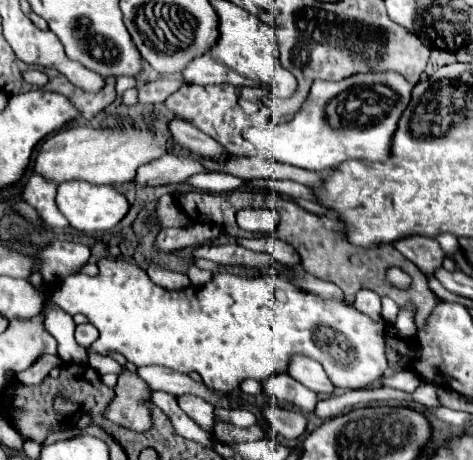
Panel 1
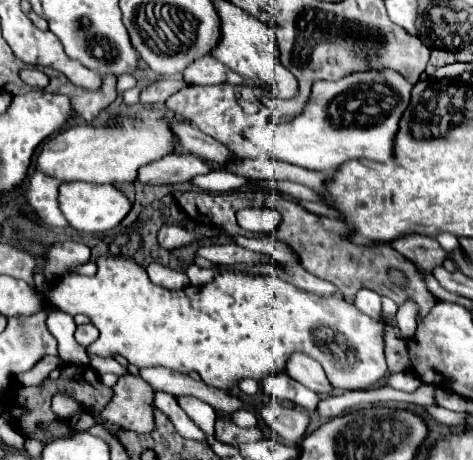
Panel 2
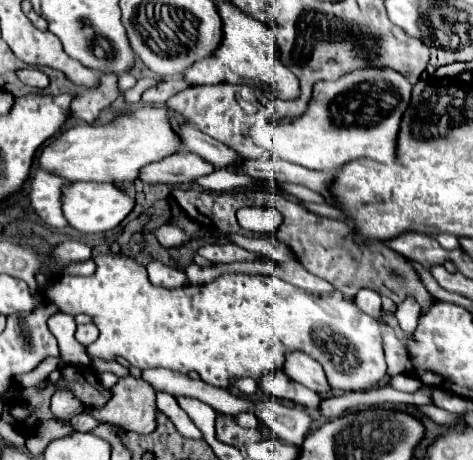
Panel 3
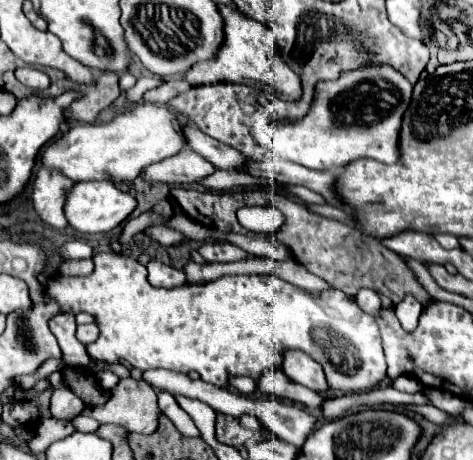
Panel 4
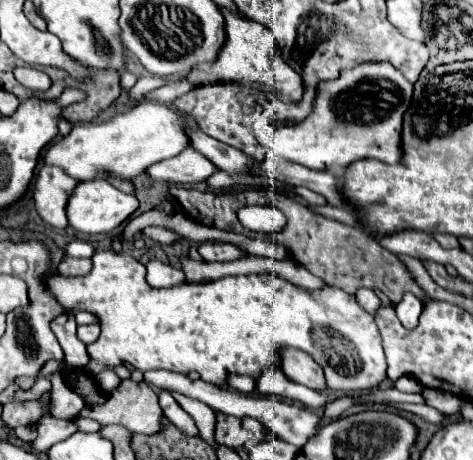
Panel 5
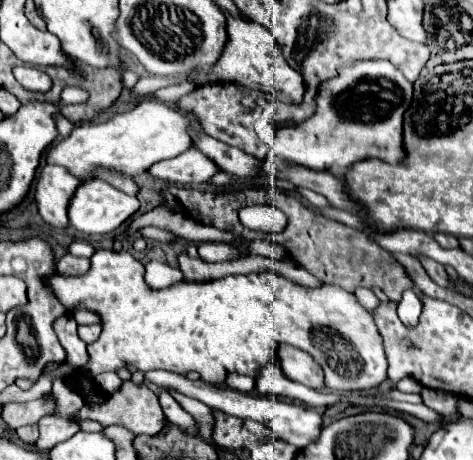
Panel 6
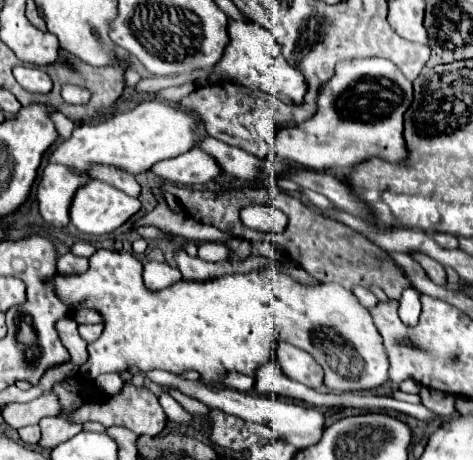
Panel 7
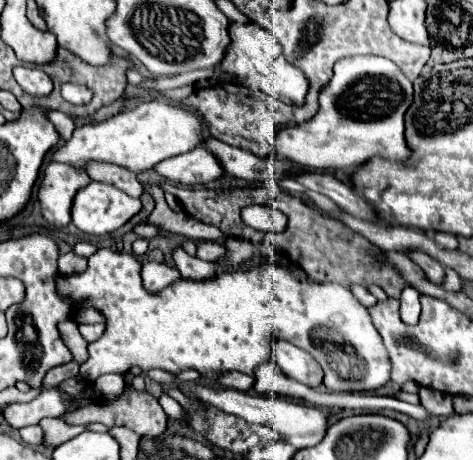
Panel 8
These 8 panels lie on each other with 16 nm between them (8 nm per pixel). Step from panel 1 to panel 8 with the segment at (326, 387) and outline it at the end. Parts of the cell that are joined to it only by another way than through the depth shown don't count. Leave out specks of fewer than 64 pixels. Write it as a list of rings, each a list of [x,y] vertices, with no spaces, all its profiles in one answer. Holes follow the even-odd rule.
[[[274,340],[272,342],[272,360],[280,366],[284,374],[290,378],[310,386],[320,388],[322,386],[322,368],[314,358],[300,350],[298,346],[286,342],[286,340]]]

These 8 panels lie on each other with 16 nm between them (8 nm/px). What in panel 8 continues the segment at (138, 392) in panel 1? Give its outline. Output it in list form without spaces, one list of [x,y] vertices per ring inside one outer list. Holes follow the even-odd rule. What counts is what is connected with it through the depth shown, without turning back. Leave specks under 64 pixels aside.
[[[130,388],[122,396],[118,396],[118,400],[110,406],[102,406],[102,404],[88,406],[88,408],[66,414],[62,420],[66,420],[68,424],[82,424],[82,426],[86,426],[90,422],[102,422],[106,426],[126,426],[126,428],[138,432],[140,436],[148,436],[148,438],[160,438],[168,430],[168,416],[164,414],[158,400],[148,392],[138,394],[138,392],[134,392],[134,388]]]

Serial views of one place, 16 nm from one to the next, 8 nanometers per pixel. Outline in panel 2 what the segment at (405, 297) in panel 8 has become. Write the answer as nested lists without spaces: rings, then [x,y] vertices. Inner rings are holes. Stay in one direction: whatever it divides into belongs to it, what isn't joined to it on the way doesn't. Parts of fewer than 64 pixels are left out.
[[[406,300],[404,304],[398,306],[396,320],[398,320],[400,330],[406,336],[412,336],[416,332],[416,318],[418,318],[418,304],[414,300]]]

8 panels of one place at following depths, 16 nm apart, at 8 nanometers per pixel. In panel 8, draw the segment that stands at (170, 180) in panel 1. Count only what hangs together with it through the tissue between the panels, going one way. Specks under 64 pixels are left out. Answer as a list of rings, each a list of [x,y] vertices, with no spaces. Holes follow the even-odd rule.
[[[196,146],[192,152],[164,160],[156,166],[156,172],[162,174],[166,180],[174,180],[180,184],[206,184],[226,174],[220,160],[202,146]]]

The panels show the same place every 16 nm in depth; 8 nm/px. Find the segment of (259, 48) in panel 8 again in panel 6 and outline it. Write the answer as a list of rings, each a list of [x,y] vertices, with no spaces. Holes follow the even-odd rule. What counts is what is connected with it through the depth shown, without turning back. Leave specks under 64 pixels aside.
[[[232,16],[228,18],[228,44],[220,56],[220,60],[214,66],[200,68],[200,76],[194,76],[194,84],[210,84],[210,82],[236,82],[252,90],[268,92],[276,98],[280,98],[286,104],[298,104],[304,96],[304,78],[300,72],[296,72],[280,52],[278,42],[274,40],[272,32],[264,28],[258,22],[252,20],[236,20]]]

